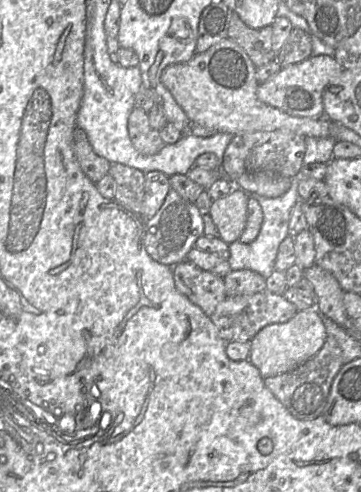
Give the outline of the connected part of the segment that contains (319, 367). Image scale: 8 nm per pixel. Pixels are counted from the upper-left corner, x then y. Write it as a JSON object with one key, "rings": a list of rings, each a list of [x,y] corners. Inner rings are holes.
{"rings":[[[327,335],[319,352],[292,371],[264,378],[265,386],[297,419],[313,420],[323,415],[332,382],[343,366],[342,350],[332,335]]]}

